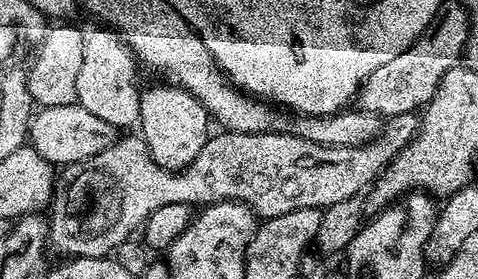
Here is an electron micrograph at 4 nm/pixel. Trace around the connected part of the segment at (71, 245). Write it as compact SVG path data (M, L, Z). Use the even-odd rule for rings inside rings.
M402 112L402 116L394 116L387 119L386 125L381 129L377 138L371 138L366 144L361 146L327 146L326 144L318 144L311 142L305 138L299 138L297 134L247 134L246 132L216 132L209 137L207 144L202 148L202 152L198 152L198 156L194 156L194 160L184 170L167 170L158 164L154 164L154 156L150 156L150 148L146 148L146 140L139 136L133 138L117 137L116 141L111 142L106 149L98 152L98 156L90 156L90 160L75 163L71 169L64 168L59 171L56 188L52 191L52 201L50 203L50 211L52 215L47 215L48 238L64 253L64 256L72 258L107 258L115 251L117 246L129 241L133 237L132 234L143 227L146 219L154 212L158 212L158 208L162 208L166 204L187 204L193 208L203 208L212 205L213 202L241 202L243 206L249 206L252 213L261 219L273 218L274 216L286 216L286 212L294 212L302 208L310 208L311 210L320 210L338 204L342 200L350 200L351 198L363 195L365 191L371 187L372 183L379 178L380 173L385 166L396 158L410 145L414 136L420 130L421 115L416 112Z

